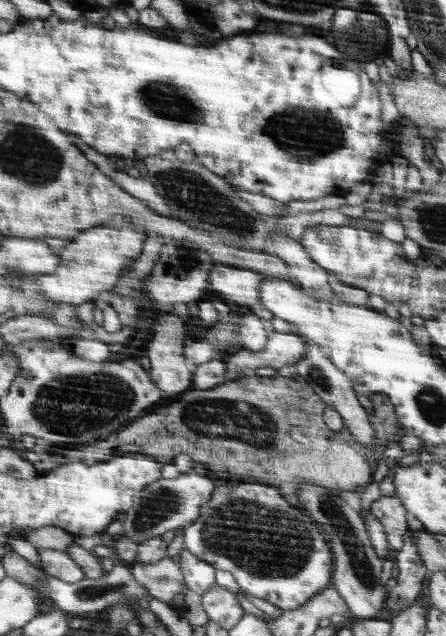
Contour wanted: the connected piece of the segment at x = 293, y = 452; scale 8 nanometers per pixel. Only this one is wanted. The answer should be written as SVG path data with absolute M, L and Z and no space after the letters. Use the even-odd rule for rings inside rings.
M250 374L213 389L188 391L180 395L176 403L143 416L110 439L80 449L68 449L36 463L36 471L48 473L54 467L72 461L105 462L124 453L134 454L134 451L153 456L164 465L172 464L176 455L184 453L196 463L195 466L203 466L215 475L234 475L236 479L252 477L252 481L276 487L284 483L304 483L347 494L362 494L370 486L376 467L384 460L382 453L386 445L389 442L400 444L401 441L401 437L396 437L396 428L401 423L394 415L388 397L376 393L369 399L372 413L368 415L368 422L376 432L376 441L371 446L363 446L345 426L340 431L331 431L327 427L323 421L325 403L302 377L297 374L291 377ZM294 427L302 433L302 441L292 439Z

